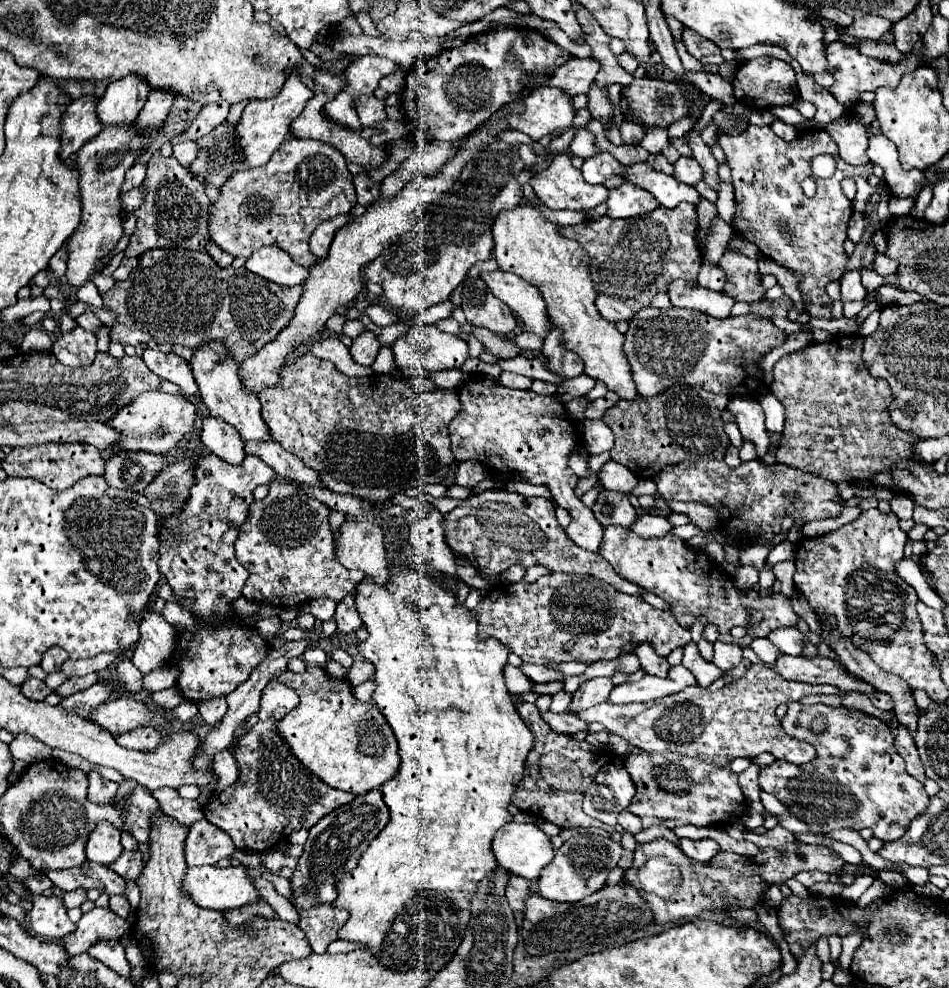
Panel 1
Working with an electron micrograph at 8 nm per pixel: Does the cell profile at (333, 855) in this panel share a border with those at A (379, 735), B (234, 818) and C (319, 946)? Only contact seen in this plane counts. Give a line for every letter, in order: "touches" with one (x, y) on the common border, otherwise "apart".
A: touches (367, 792)
B: touches (331, 811)
C: touches (315, 905)

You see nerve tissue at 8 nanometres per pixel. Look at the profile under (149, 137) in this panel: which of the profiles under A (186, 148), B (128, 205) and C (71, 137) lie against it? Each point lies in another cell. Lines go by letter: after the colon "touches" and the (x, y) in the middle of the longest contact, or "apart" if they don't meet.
A: apart
B: touches (120, 204)
C: touches (87, 142)

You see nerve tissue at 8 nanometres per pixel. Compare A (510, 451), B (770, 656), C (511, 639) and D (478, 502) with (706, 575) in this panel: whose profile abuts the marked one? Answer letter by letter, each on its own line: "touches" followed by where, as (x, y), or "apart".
A: touches (601, 539)
B: touches (757, 637)
C: touches (678, 622)
D: touches (619, 574)

